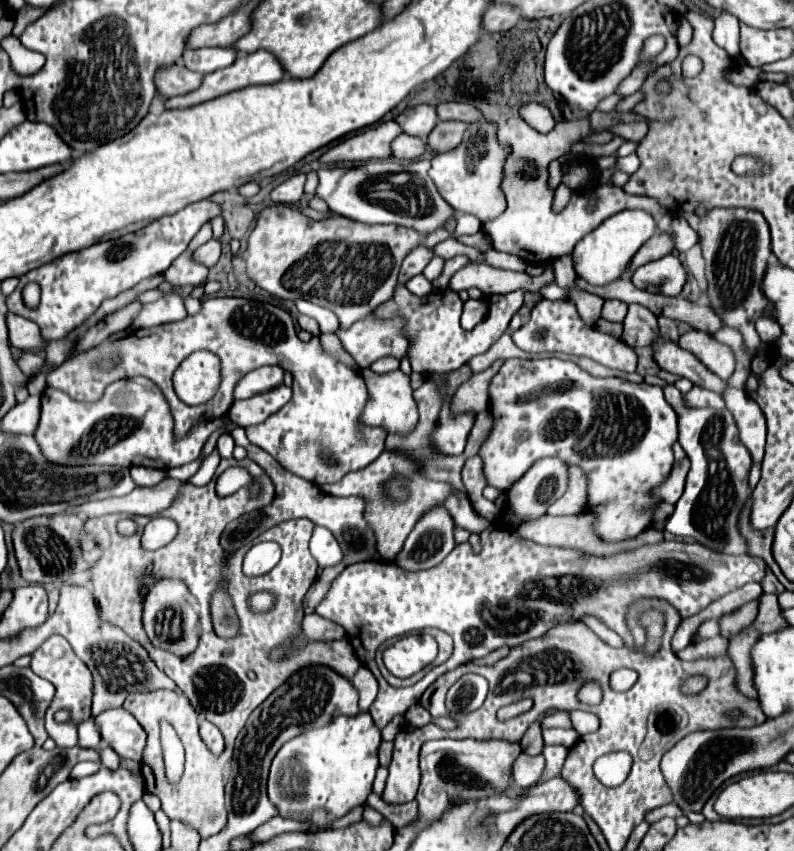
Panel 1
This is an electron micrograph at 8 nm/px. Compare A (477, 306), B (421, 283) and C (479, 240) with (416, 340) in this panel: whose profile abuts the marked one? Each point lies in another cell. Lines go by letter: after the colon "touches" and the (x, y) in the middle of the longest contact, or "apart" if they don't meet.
A: touches (478, 324)
B: touches (414, 294)
C: apart

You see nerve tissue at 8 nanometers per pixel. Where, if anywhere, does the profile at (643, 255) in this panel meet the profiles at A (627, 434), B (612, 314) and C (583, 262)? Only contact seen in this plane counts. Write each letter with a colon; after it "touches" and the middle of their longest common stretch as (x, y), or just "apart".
A: apart
B: apart
C: touches (638, 250)

